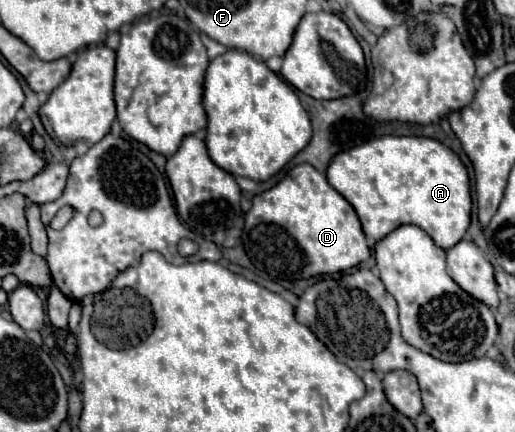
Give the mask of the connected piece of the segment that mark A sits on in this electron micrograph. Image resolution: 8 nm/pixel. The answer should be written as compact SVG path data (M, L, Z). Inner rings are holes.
M383 135L371 139L363 145L351 147L333 155L327 167L327 181L353 205L357 217L363 225L363 233L375 241L383 239L387 233L397 229L399 225L411 223L421 227L435 245L441 249L453 247L463 239L469 221L471 221L471 191L469 191L469 175L459 157L445 147L443 143L429 137L395 137Z

